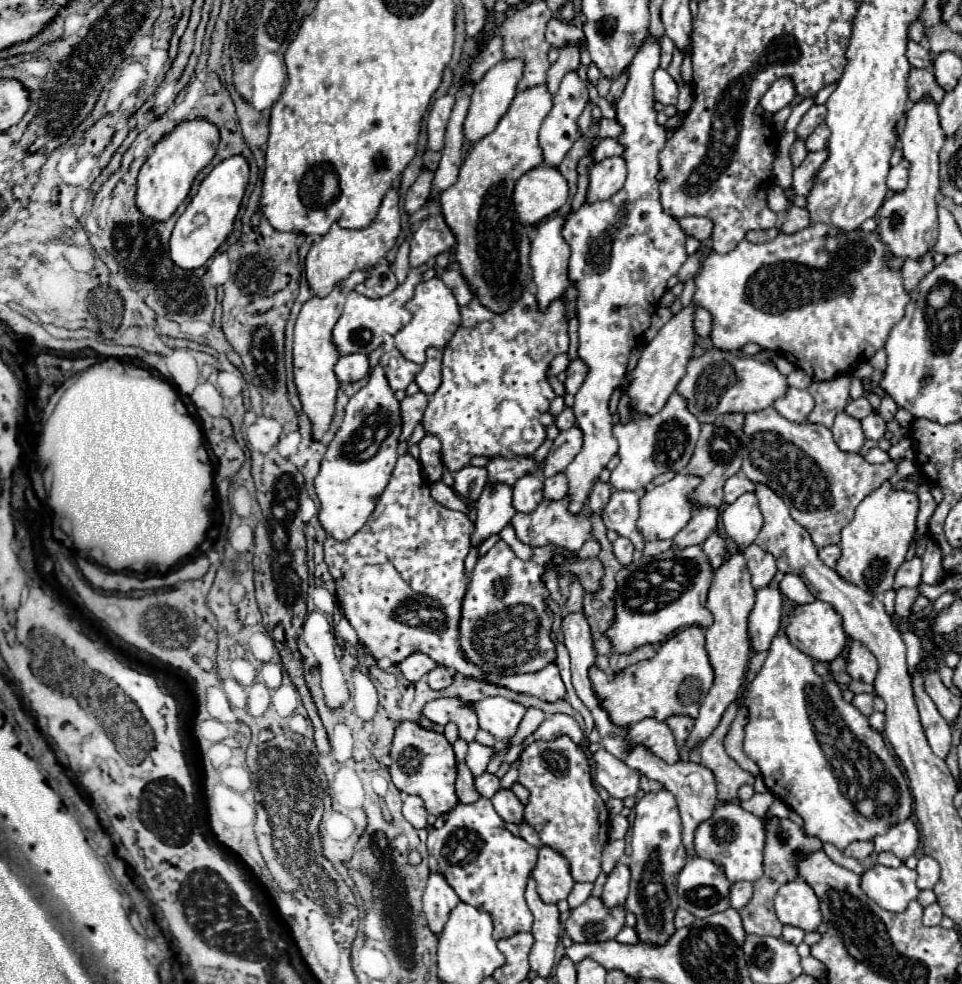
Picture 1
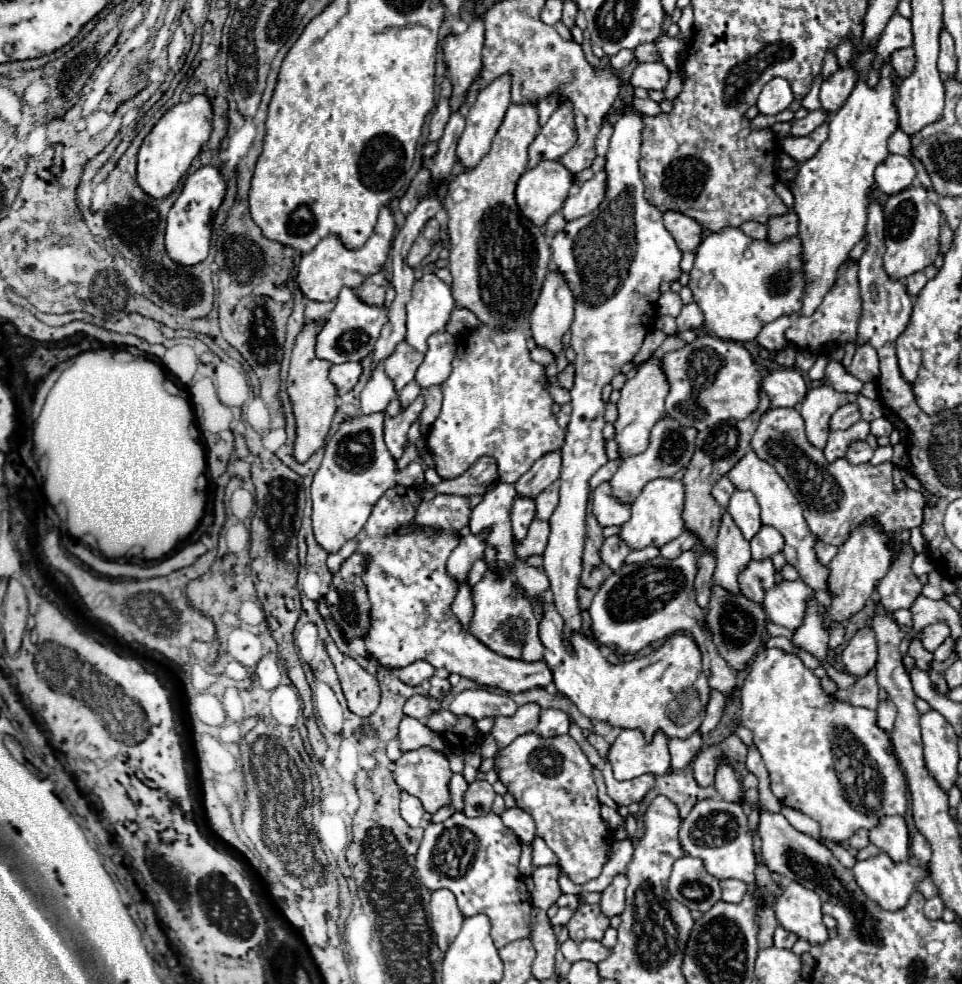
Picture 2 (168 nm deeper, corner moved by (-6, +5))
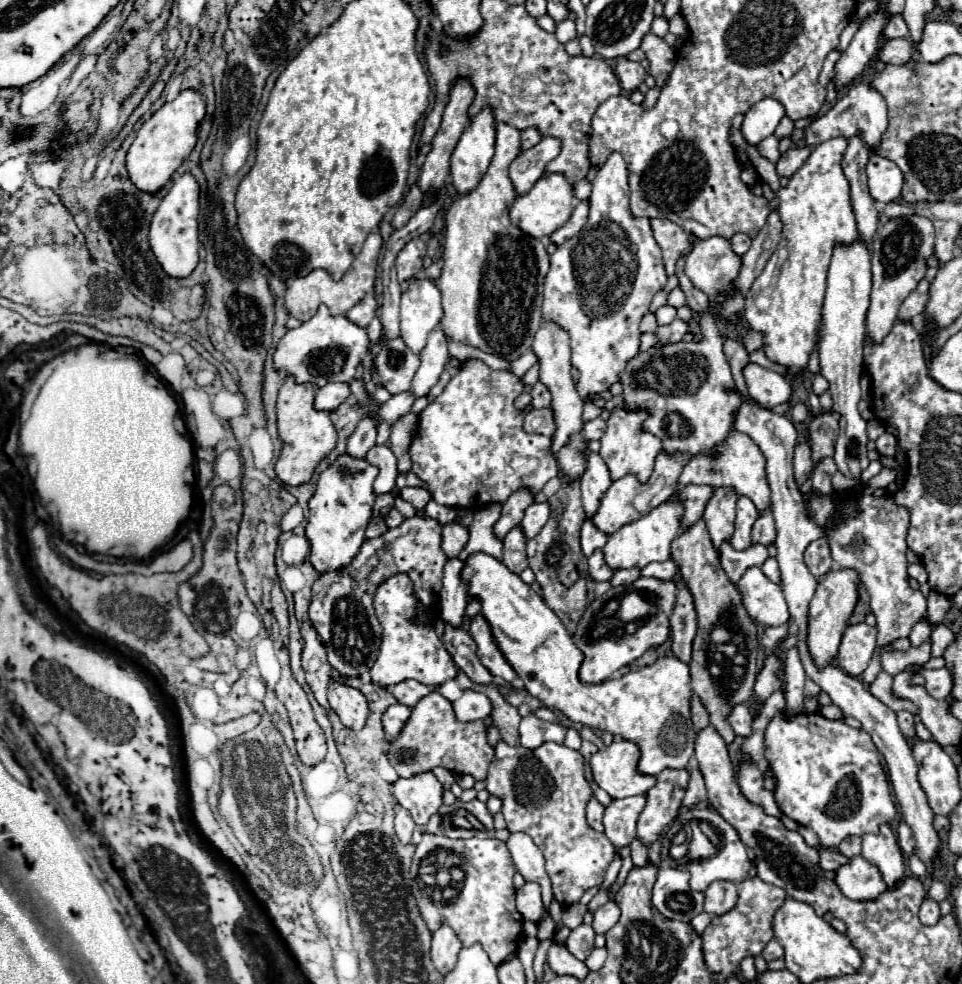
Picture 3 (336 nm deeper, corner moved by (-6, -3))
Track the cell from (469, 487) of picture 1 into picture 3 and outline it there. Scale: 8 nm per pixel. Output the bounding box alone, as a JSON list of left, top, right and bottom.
[308,514,448,676]

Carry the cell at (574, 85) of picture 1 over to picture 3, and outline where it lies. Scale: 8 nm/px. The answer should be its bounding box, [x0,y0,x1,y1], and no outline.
[510,136,562,194]

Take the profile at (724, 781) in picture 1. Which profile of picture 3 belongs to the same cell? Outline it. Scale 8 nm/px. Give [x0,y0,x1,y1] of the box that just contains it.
[684,766,706,806]

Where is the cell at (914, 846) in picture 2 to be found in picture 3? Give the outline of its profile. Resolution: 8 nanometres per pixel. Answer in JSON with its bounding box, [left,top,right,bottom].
[898,822,914,856]

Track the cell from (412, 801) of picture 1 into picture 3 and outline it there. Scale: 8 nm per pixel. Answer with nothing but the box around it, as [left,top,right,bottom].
[394,808,416,844]

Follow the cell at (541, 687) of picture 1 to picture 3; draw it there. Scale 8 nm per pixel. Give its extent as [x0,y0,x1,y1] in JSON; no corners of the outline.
[372,574,460,686]

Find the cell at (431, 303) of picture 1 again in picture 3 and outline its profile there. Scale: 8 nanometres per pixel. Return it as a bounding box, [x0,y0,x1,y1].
[400,278,442,352]

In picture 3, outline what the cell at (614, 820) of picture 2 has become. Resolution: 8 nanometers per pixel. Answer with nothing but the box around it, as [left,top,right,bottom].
[586,798,604,832]

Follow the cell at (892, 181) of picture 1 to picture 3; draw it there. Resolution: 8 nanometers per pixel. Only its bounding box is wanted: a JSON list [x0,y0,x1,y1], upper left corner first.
[866,154,902,204]

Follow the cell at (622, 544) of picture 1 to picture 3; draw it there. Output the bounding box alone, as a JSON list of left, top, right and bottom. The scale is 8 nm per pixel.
[588,550,614,582]

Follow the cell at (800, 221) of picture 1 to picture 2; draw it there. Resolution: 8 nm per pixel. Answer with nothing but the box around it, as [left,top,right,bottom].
[766,212,798,244]

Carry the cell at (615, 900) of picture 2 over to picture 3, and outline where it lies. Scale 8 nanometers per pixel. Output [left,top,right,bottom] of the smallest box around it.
[592,900,618,934]

